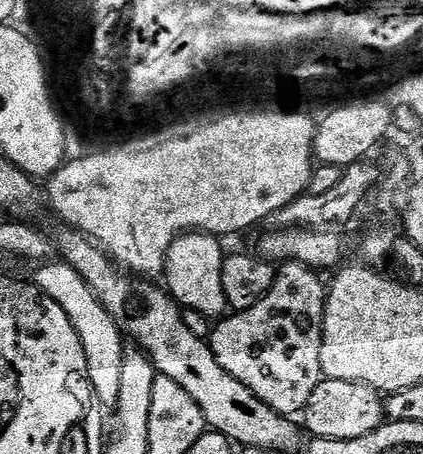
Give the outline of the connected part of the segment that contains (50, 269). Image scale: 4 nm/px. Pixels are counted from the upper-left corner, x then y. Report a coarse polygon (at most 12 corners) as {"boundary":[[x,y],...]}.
{"boundary":[[65,261],[39,266],[33,286],[72,321],[94,398],[117,408],[119,331]]}

